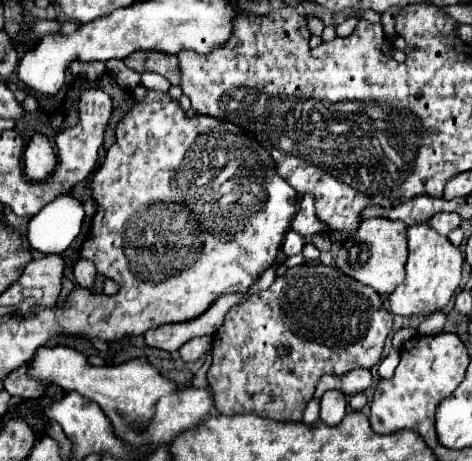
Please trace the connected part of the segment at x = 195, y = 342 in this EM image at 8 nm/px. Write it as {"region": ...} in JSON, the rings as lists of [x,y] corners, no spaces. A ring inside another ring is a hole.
{"region":[[[201,336],[201,338],[193,338],[189,342],[185,342],[179,348],[179,354],[185,362],[195,362],[197,358],[201,358],[205,352],[211,350],[211,338],[209,336]]]}

